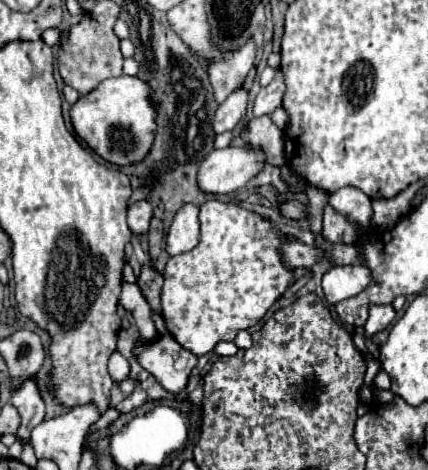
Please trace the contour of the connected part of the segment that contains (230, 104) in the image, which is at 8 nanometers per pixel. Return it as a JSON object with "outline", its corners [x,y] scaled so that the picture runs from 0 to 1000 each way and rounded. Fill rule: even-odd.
{"outline":[[[572,185],[549,189],[507,232],[502,240],[502,257],[498,257],[498,274],[502,283],[521,283],[521,279],[540,279],[572,245],[577,236],[577,215],[582,215],[582,194]]]}

